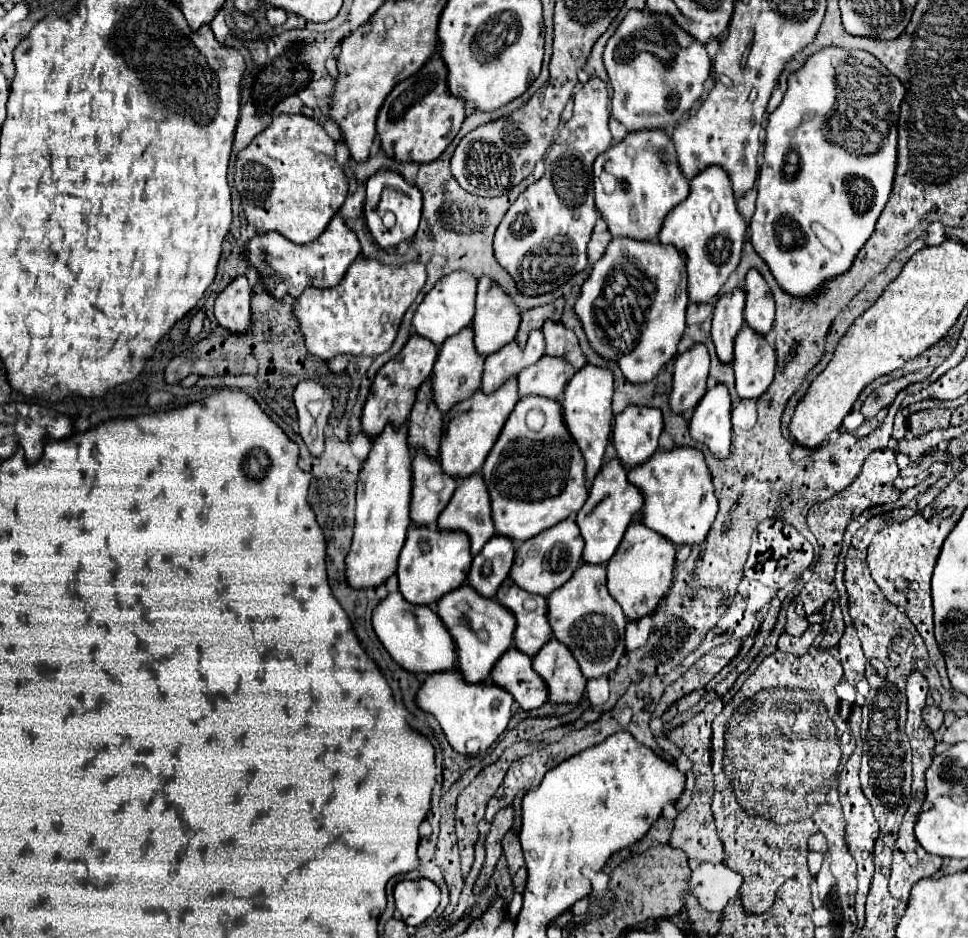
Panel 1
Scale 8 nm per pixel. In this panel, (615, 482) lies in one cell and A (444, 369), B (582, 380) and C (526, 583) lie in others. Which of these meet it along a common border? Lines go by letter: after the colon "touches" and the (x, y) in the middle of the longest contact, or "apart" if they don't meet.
A: apart
B: touches (598, 471)
C: touches (581, 538)

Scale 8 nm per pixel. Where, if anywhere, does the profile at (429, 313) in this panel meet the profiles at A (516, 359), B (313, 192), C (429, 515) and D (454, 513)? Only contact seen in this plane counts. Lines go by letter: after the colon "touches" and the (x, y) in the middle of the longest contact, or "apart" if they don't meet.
A: apart
B: apart
C: apart
D: apart

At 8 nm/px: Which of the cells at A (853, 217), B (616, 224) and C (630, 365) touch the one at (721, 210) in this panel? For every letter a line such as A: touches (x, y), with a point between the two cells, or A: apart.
A: touches (748, 230)
B: touches (672, 209)
C: touches (684, 263)

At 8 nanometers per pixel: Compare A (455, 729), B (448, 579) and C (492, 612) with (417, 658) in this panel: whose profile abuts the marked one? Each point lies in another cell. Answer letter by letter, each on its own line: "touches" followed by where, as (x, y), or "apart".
A: touches (437, 672)
B: touches (412, 603)
C: touches (449, 636)

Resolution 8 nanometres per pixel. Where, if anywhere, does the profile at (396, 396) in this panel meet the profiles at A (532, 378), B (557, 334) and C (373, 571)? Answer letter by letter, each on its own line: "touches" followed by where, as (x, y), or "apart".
A: apart
B: apart
C: touches (387, 425)

